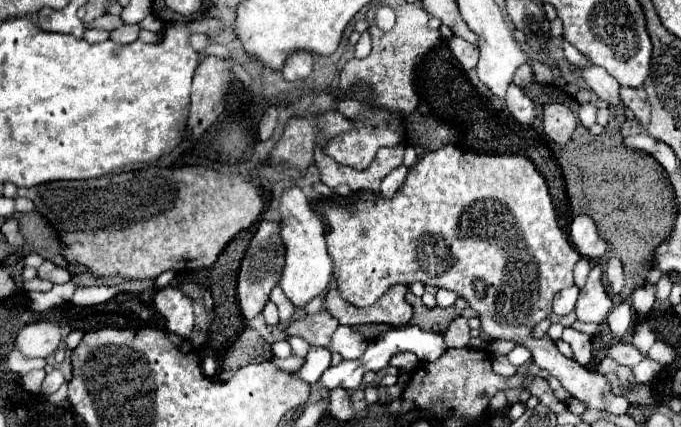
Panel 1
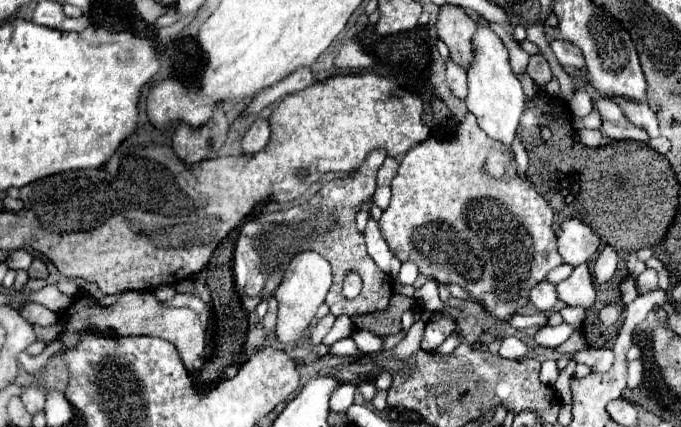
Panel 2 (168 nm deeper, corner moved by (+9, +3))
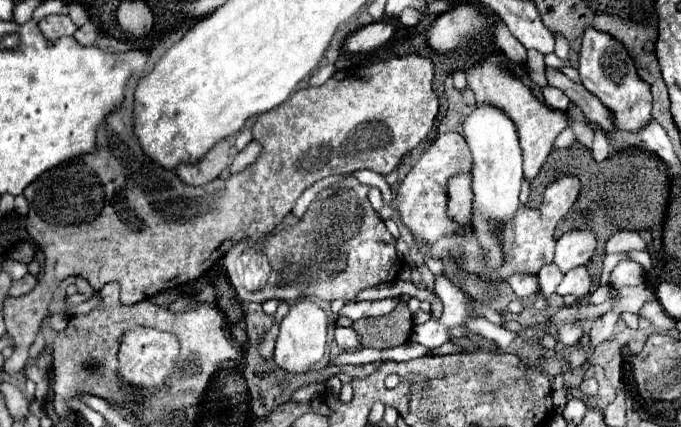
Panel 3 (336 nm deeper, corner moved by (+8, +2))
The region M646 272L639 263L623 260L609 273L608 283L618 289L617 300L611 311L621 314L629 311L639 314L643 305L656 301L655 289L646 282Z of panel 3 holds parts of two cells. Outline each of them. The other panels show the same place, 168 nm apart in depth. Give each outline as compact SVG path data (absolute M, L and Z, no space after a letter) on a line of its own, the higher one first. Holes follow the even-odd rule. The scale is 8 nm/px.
M629 259L623 260L609 273L608 283L620 290L623 287L643 285L646 272L639 263Z
M648 283L623 287L617 293L617 300L611 311L619 315L626 311L639 314L645 303L657 300L655 289L652 289Z

